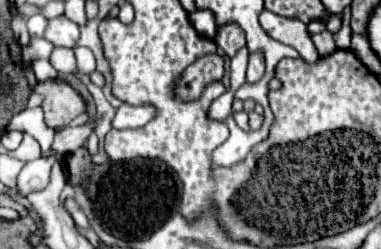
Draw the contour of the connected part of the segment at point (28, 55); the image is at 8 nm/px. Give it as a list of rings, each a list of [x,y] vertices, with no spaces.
[[[34,41],[34,43],[30,43],[28,47],[22,49],[22,57],[24,57],[26,65],[30,65],[32,59],[36,59],[36,57],[48,59],[52,51],[54,51],[54,45],[50,41]]]

